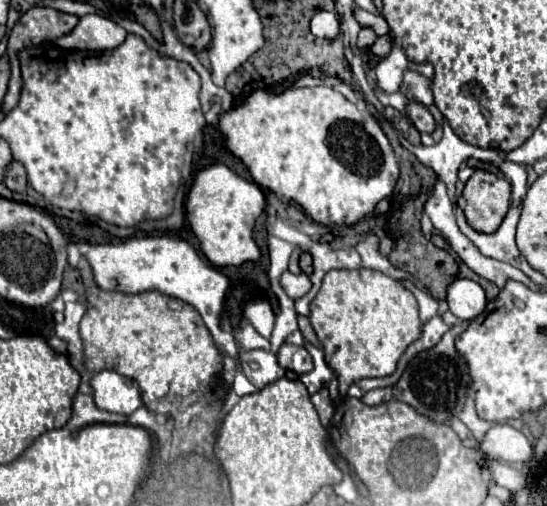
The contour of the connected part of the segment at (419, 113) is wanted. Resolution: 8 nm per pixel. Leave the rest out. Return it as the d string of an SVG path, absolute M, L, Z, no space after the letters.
M410 103L408 105L408 117L412 119L414 127L420 131L420 133L432 133L434 131L434 119L432 115L428 113L428 109L420 103Z

